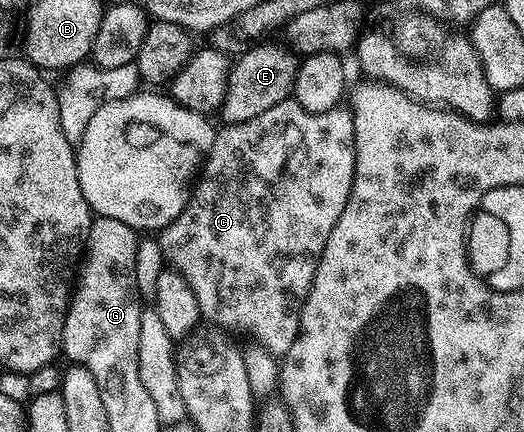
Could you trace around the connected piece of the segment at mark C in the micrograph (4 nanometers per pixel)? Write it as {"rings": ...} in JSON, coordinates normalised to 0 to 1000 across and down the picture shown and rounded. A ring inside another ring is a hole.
{"rings":[[[552,231],[523,241],[523,250],[508,250],[508,259],[500,259],[500,269],[485,269],[485,278],[469,278],[445,292],[429,289],[427,301],[422,299],[414,308],[397,363],[389,370],[385,410],[372,424],[359,479],[302,542],[315,609],[326,611],[355,637],[359,655],[370,667],[370,685],[378,685],[384,738],[410,755],[424,755],[437,769],[469,764],[481,771],[475,775],[483,785],[502,794],[513,815],[529,824],[540,824],[553,806],[553,796],[561,796],[573,766],[576,704],[592,676],[592,657],[599,657],[599,630],[607,620],[615,574],[622,574],[622,556],[630,556],[630,535],[637,519],[645,519],[645,500],[653,500],[660,463],[668,463],[668,435],[679,405],[676,278],[677,269],[670,252],[656,241],[630,250],[630,259],[601,264],[584,259],[584,250],[576,250],[563,231]]]}

